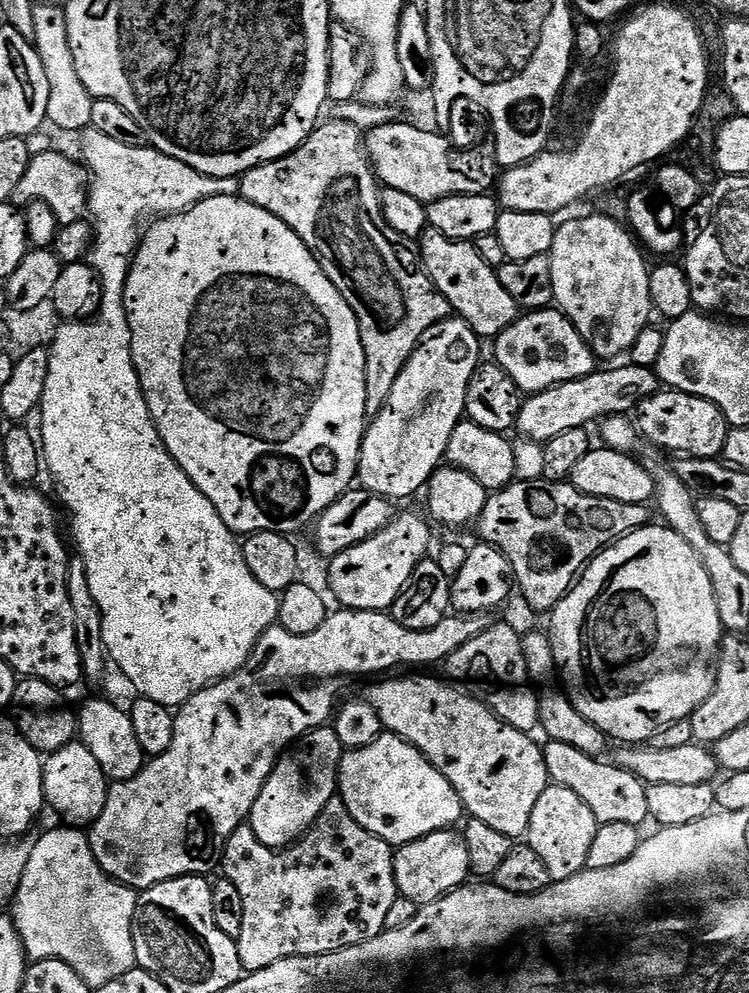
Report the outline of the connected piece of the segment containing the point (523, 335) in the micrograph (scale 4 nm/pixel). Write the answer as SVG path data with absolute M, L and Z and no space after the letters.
M552 306L532 310L521 315L509 328L502 330L500 336L495 337L494 344L496 344L495 363L500 364L502 370L506 370L506 374L510 374L510 378L514 378L514 382L520 388L521 393L524 394L544 392L548 388L553 388L559 384L565 384L578 378L586 378L591 372L597 371L598 368L597 356L593 354L588 344L580 337L576 327L565 318L563 312Z

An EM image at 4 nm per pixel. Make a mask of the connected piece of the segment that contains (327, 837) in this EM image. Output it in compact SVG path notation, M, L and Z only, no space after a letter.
M333 798L330 802L326 802L322 814L312 823L312 827L295 844L283 850L262 846L262 842L258 842L258 838L254 834L252 825L247 822L241 824L238 830L234 830L234 834L230 834L228 844L224 847L222 876L223 879L234 882L234 886L238 886L238 891L242 893L242 934L236 941L236 945L238 946L238 954L242 958L245 973L251 974L263 968L269 968L274 966L274 962L282 962L286 958L294 958L295 956L325 956L355 944L365 944L373 940L375 936L382 935L386 926L386 914L390 910L390 906L394 906L398 895L394 866L392 865L393 855L393 845L374 834L370 834L362 826L358 826L358 822L350 814L350 810L346 810L343 800L339 798Z

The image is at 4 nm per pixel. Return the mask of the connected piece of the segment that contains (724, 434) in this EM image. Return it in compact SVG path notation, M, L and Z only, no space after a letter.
M675 390L655 392L638 409L638 431L645 441L657 444L668 452L694 458L717 459L723 453L728 437L729 422L722 410L706 398Z

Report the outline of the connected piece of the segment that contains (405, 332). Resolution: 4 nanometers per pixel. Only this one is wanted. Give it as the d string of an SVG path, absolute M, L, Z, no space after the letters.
M344 121L321 122L315 130L288 156L245 172L240 179L240 196L262 206L274 214L302 242L322 266L326 278L346 298L350 310L358 318L358 330L362 334L362 346L366 354L366 410L374 417L382 410L398 374L412 357L421 338L438 322L453 315L450 302L434 286L428 273L418 263L418 248L415 243L398 234L384 221L384 211L380 205L381 185L376 173L368 162L364 151L364 136L360 129Z

